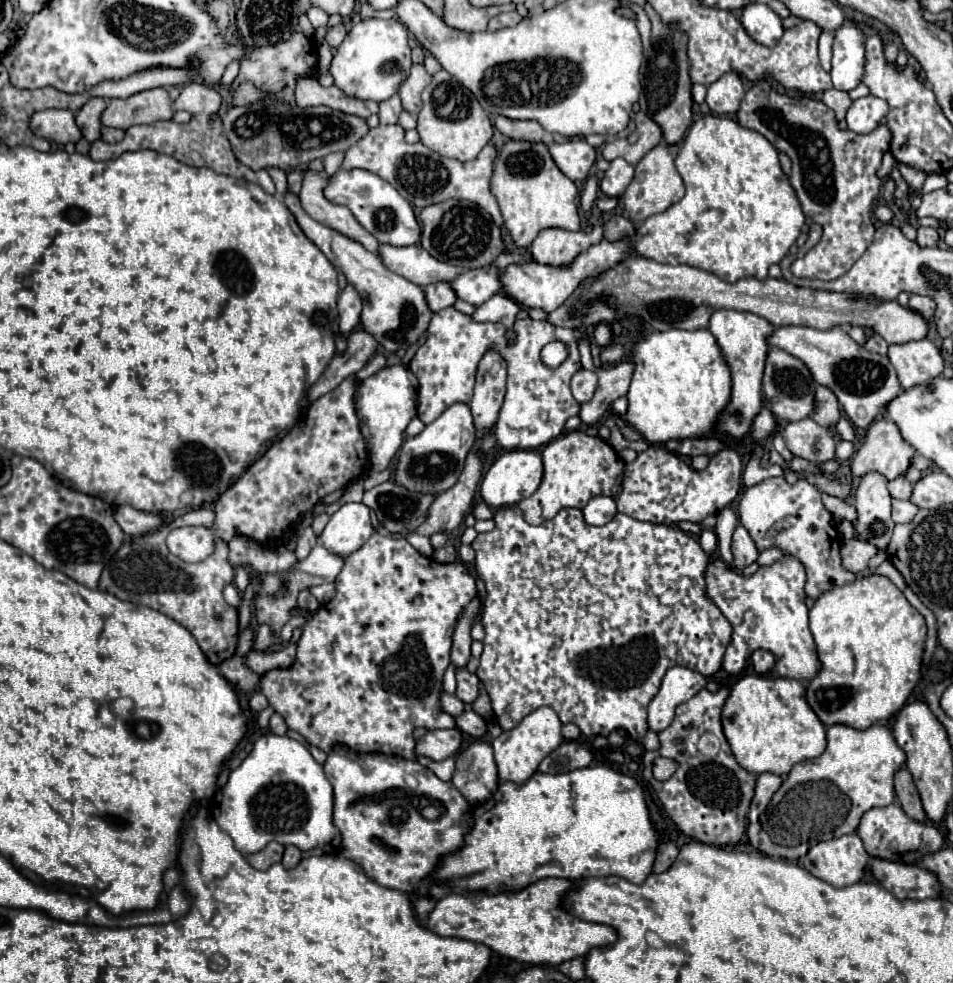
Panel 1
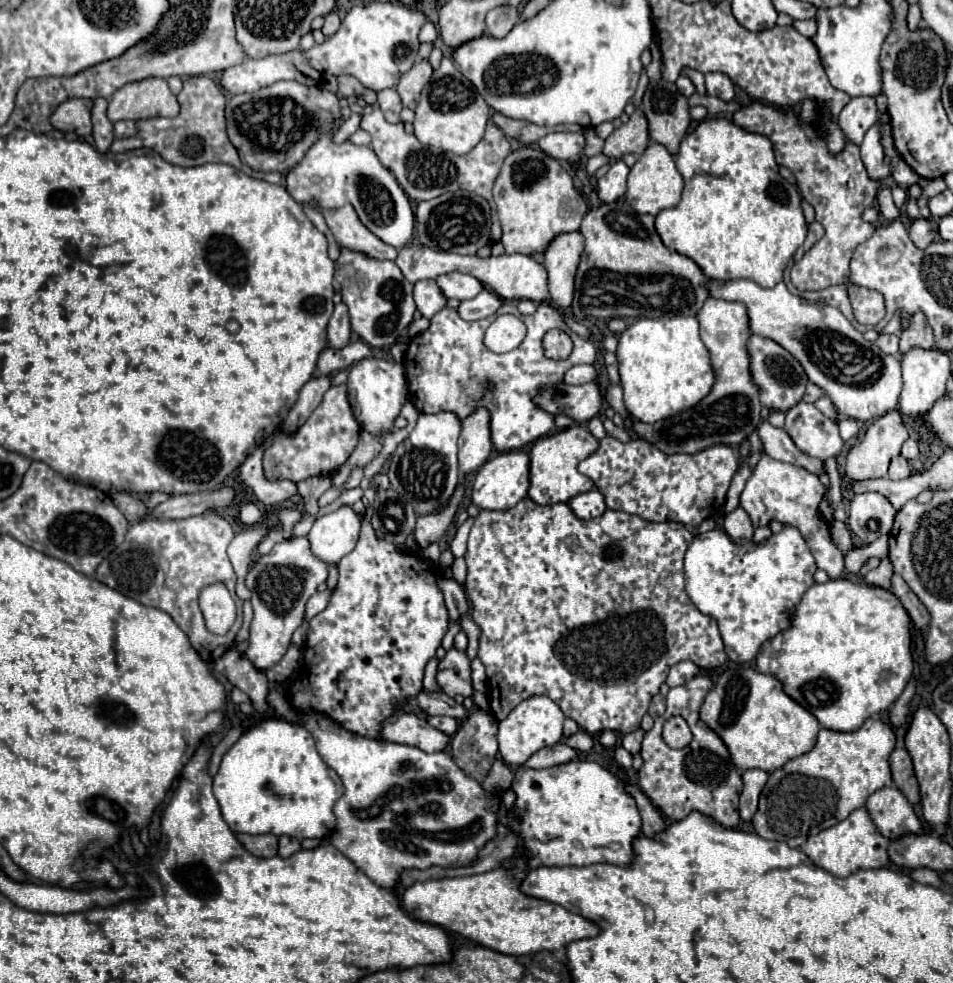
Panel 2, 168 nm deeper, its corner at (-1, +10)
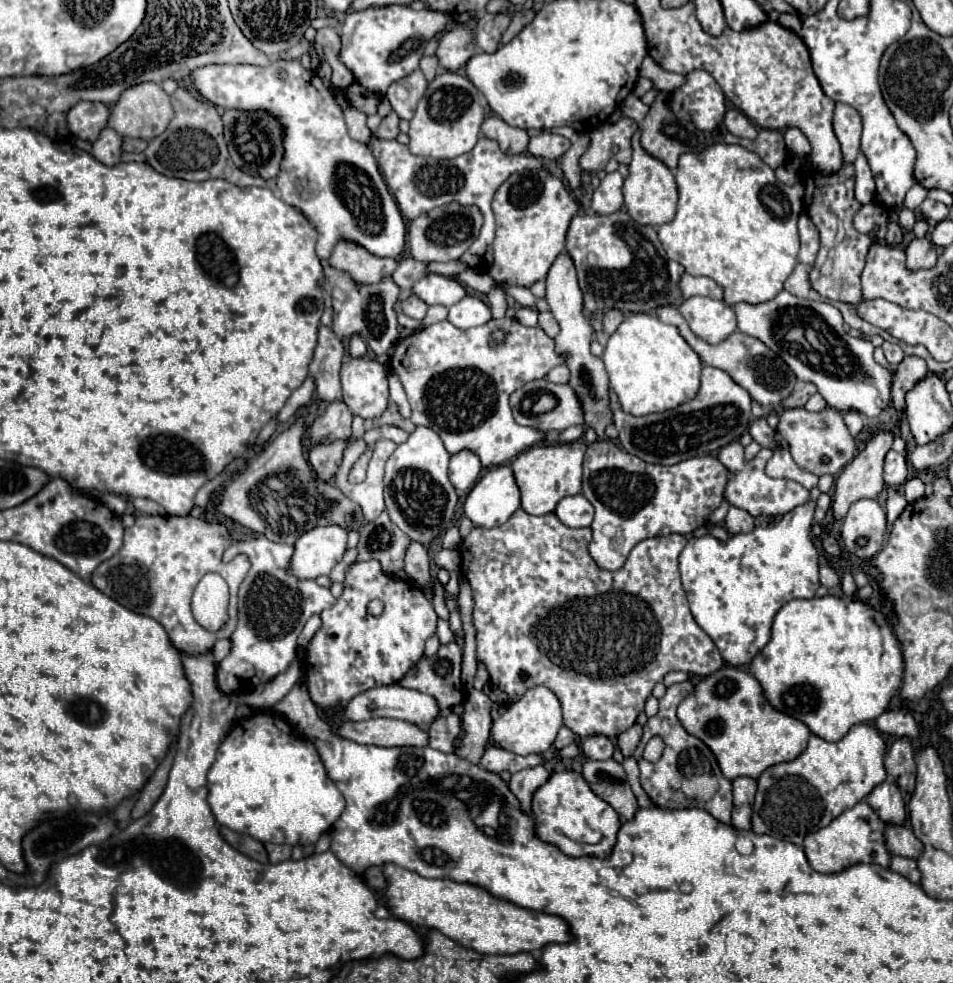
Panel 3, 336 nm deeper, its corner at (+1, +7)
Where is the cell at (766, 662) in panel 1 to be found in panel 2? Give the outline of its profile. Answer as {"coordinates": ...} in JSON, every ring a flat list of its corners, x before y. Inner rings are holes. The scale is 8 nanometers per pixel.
{"coordinates":[[847,578,813,584,795,608,791,628,779,632,759,648,757,670,775,674,783,682,787,694,809,710,823,728,837,732,857,730,871,714,889,710,913,674,909,612,899,596,879,586,859,584]]}

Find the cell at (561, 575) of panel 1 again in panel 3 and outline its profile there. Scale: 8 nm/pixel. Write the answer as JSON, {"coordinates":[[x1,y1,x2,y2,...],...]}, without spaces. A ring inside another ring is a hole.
{"coordinates":[[517,509,505,525,499,525,499,527,493,527,493,529,475,527,463,539,463,543,459,547,461,573,469,581,471,591,473,591,473,601,475,601,473,621,475,621,475,627,477,627,477,659,485,663,485,667,491,675,491,683,495,687,499,687,501,691,505,691,511,697,511,701,517,701,517,697,521,697,521,693,525,693,525,689,529,689,529,685,545,685,545,687,549,687,557,693,557,697,561,701,561,707,563,707,563,721,577,737,591,737,591,735,601,733,609,739,615,739,619,733,623,733,625,729,629,729,635,723,637,715,643,711,645,699,651,695,651,689,655,687,655,683,663,681,665,673,683,671,683,673,689,673,689,675,695,675,695,677,707,677,709,673,715,673,717,669,721,669,725,665,725,661,723,661,719,649,709,639,709,635,695,623,695,619,689,611,689,603,687,603,685,589,683,589,681,579,679,579,679,567,677,567,679,565,679,553,687,545,683,535,675,533,675,535,667,535,667,537,651,537,651,539,645,539,645,541,637,543,633,547,633,551,629,553,625,565,617,571,607,571,607,569,597,567,597,563,589,557,589,551,587,551,589,541,591,541,591,529,589,527,569,529,569,527,561,525,561,521,557,521,555,513,535,517,535,515,525,513,523,509],[503,547,505,547,505,553,503,553],[577,597,595,597,595,601,593,601,595,607,577,607],[625,643,649,643,649,645,643,645,643,647,637,647,637,645,633,647,631,645,629,647],[621,651,631,651,631,653,625,653,623,657,613,657,615,653,621,653],[521,669,529,669,531,677,527,681,523,681,519,677],[607,705,611,709,607,709]]}

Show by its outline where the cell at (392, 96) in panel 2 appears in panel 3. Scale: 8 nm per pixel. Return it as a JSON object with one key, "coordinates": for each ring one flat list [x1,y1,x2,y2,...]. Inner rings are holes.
{"coordinates":[[395,113,385,117,373,135,379,139,395,139,399,135,399,117]]}

